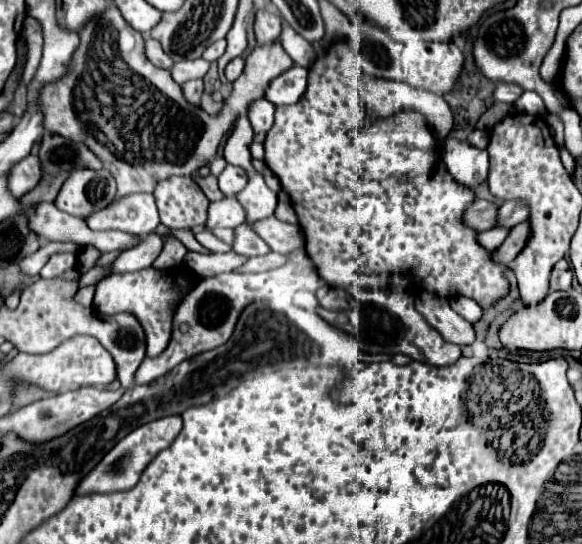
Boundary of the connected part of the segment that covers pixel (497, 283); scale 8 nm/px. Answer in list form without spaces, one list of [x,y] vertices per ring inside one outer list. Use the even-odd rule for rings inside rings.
[[[335,42],[319,60],[315,60],[315,66],[309,68],[307,92],[297,104],[277,108],[275,124],[265,138],[265,164],[275,172],[283,190],[289,192],[287,178],[299,180],[291,190],[291,204],[305,232],[307,256],[329,286],[333,286],[333,262],[339,262],[341,258],[349,262],[353,260],[357,274],[411,270],[419,288],[439,296],[461,294],[473,298],[481,308],[487,308],[507,294],[509,286],[503,278],[507,266],[493,264],[489,260],[489,252],[477,244],[477,232],[461,222],[463,210],[475,198],[473,190],[455,184],[445,170],[435,170],[439,162],[439,156],[433,150],[435,138],[419,112],[403,110],[389,118],[371,120],[361,110],[359,100],[353,96],[353,86],[349,88],[347,78],[341,76],[341,72],[339,80],[335,74],[335,62],[341,62],[337,58],[341,48],[341,42]],[[349,132],[357,132],[353,142],[347,140]]]

